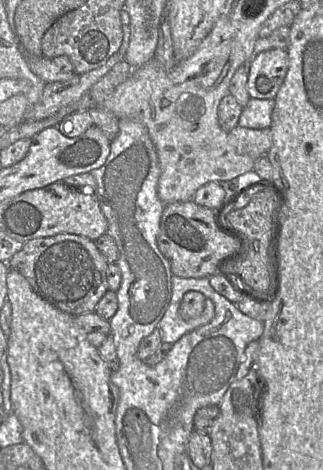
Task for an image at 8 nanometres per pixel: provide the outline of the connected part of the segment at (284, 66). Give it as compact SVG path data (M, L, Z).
M272 48L251 58L247 91L251 98L275 99L289 67L287 51Z

